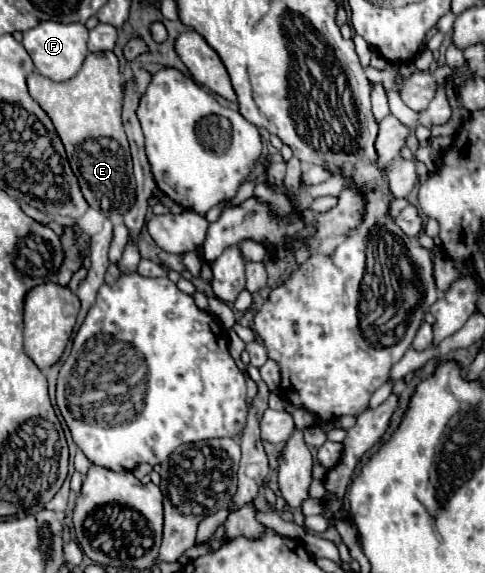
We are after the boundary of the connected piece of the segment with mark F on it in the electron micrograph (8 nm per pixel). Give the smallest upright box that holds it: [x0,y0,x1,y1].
[23,21,89,83]

